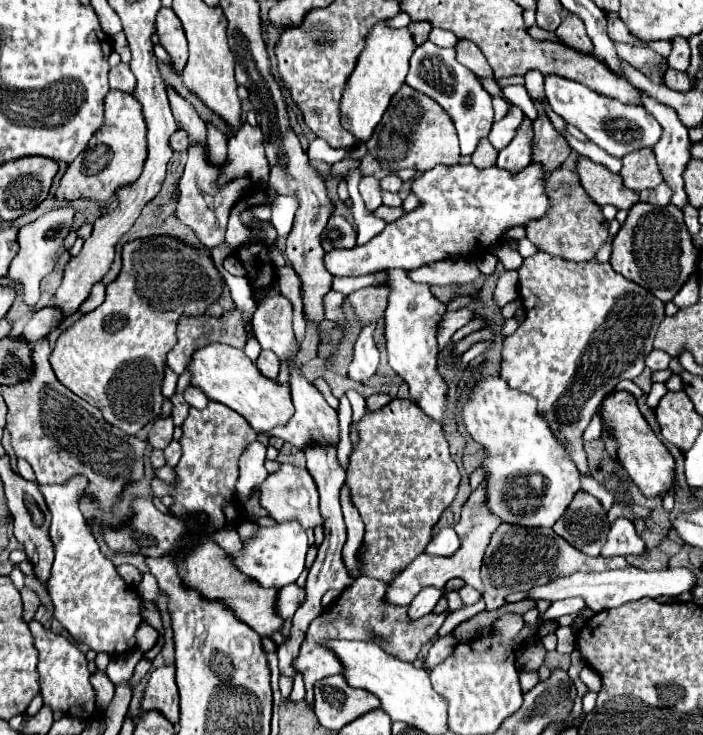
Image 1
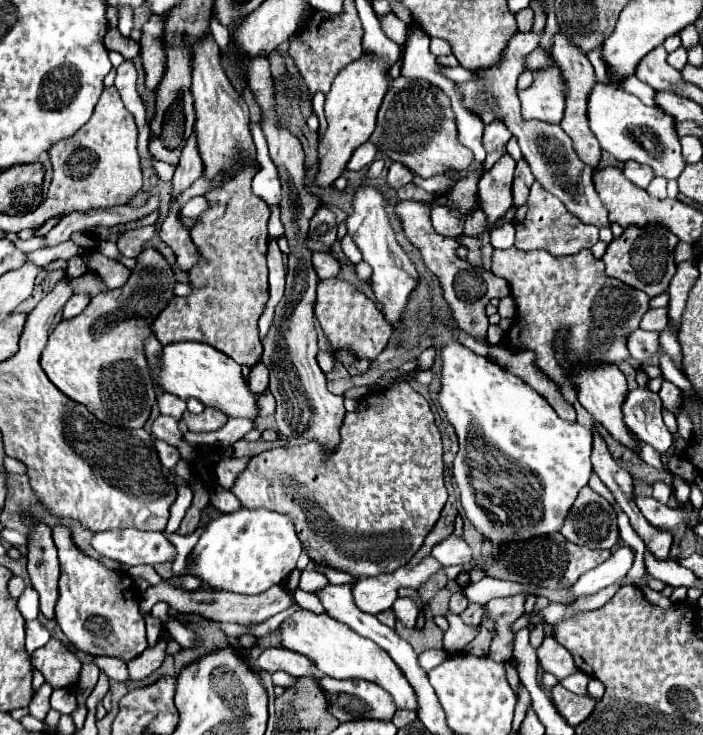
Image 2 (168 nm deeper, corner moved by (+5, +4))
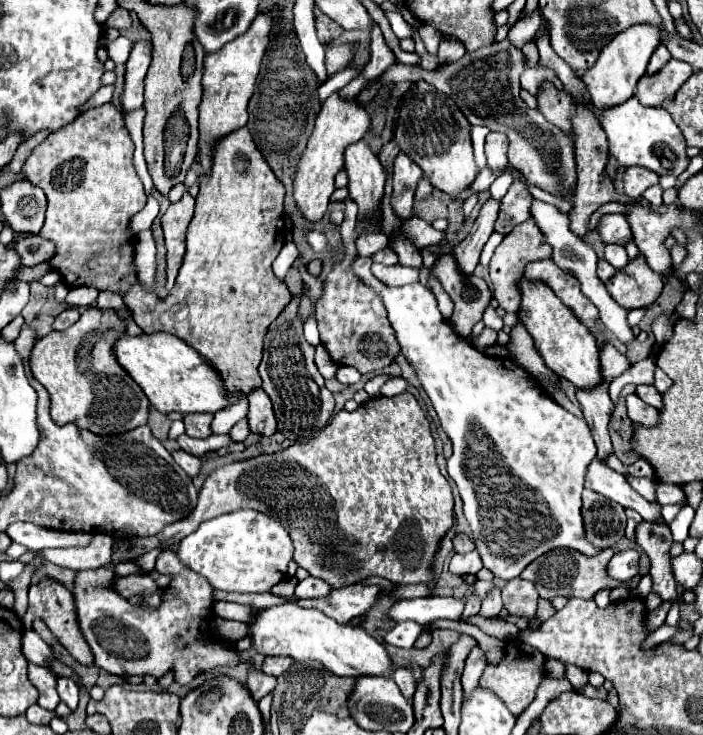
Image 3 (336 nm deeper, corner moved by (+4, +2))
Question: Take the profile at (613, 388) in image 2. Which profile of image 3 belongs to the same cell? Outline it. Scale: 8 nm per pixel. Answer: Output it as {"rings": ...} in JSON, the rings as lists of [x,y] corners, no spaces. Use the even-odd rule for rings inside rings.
{"rings":[[[525,275],[519,279],[521,305],[519,305],[519,321],[531,333],[535,347],[543,355],[547,367],[551,367],[559,377],[569,379],[577,389],[589,389],[601,383],[601,367],[599,367],[599,345],[597,339],[579,323],[579,317],[559,301],[559,297],[543,283],[531,283]]]}

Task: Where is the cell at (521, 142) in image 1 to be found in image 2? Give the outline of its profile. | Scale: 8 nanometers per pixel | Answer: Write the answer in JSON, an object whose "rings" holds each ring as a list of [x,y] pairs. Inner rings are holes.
{"rings":[[[504,153],[490,171],[486,171],[478,183],[480,209],[488,221],[498,221],[512,207],[512,177],[516,161]]]}

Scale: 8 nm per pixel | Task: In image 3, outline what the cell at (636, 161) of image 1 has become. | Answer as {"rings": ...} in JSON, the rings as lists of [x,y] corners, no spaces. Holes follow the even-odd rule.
{"rings":[[[627,167],[623,173],[623,183],[625,183],[625,195],[639,199],[647,187],[659,183],[659,175],[647,171],[645,167]]]}

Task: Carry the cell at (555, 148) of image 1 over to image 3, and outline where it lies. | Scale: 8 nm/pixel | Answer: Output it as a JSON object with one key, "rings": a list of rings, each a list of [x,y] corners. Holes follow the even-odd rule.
{"rings":[[[515,181],[507,195],[501,199],[501,209],[499,209],[499,219],[495,221],[495,231],[499,231],[501,235],[509,235],[513,231],[513,227],[517,227],[519,223],[527,221],[529,215],[529,207],[531,207],[531,193],[525,189],[523,183]]]}

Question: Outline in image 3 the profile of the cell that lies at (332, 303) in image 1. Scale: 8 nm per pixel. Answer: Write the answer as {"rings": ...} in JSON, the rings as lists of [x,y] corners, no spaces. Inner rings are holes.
{"rings":[[[351,197],[345,199],[345,205],[347,209],[341,225],[341,237],[345,239],[347,245],[347,257],[343,263],[333,267],[333,271],[327,275],[327,283],[325,283],[327,287],[323,289],[323,297],[315,307],[317,309],[315,319],[321,335],[321,345],[327,349],[331,361],[339,367],[351,365],[361,375],[365,375],[365,373],[381,371],[383,367],[393,363],[401,347],[395,339],[395,331],[391,323],[387,321],[387,311],[383,307],[383,301],[379,299],[379,295],[375,295],[375,291],[371,291],[371,287],[363,287],[363,283],[359,283],[357,275],[353,275],[351,271],[351,259],[357,257],[355,221],[359,209]]]}

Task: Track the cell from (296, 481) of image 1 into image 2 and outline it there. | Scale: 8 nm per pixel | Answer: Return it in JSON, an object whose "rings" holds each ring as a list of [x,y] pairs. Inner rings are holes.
{"rings":[[[400,383],[400,385],[396,385],[392,389],[386,389],[386,391],[380,391],[380,393],[366,393],[360,399],[358,409],[352,411],[352,413],[346,413],[346,417],[342,421],[342,427],[340,427],[340,437],[342,437],[340,447],[328,459],[322,457],[322,449],[314,441],[308,441],[306,445],[300,445],[300,447],[270,449],[266,453],[260,453],[260,455],[252,457],[246,471],[242,471],[240,477],[236,479],[236,483],[232,485],[232,493],[240,499],[242,507],[270,509],[270,511],[290,515],[294,519],[294,523],[296,523],[298,537],[300,537],[302,545],[306,547],[312,561],[326,563],[330,567],[342,569],[342,571],[346,571],[346,573],[350,573],[354,577],[374,577],[374,575],[380,575],[380,573],[392,573],[398,567],[406,565],[412,559],[412,555],[420,549],[426,533],[438,521],[440,511],[442,511],[442,507],[444,507],[444,503],[448,499],[448,491],[446,491],[446,483],[444,483],[444,465],[442,465],[442,439],[440,439],[440,431],[438,431],[438,427],[434,423],[434,413],[430,409],[428,401],[420,393],[416,393],[408,383]]]}

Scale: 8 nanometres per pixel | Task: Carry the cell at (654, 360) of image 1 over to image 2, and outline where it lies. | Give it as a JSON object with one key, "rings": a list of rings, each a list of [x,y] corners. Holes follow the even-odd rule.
{"rings":[[[634,331],[630,333],[628,337],[628,349],[630,349],[630,355],[642,365],[646,363],[652,355],[658,353],[660,349],[660,333],[652,333],[652,331]]]}

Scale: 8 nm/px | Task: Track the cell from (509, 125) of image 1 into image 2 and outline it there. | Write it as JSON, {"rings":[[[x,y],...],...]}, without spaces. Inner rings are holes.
{"rings":[[[492,121],[484,127],[484,149],[486,149],[486,161],[484,171],[488,171],[500,157],[506,153],[506,143],[512,137],[512,133],[502,125],[502,121]]]}

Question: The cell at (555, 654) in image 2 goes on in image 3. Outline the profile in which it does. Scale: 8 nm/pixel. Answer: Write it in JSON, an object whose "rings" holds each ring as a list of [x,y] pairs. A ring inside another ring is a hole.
{"rings":[[[567,665],[567,679],[569,679],[569,683],[573,685],[575,691],[579,691],[581,687],[585,687],[589,683],[587,671],[583,671],[583,669],[575,667],[575,665]]]}

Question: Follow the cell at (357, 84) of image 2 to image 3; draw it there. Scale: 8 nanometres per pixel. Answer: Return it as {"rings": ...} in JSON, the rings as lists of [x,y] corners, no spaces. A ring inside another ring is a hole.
{"rings":[[[337,93],[329,95],[321,111],[317,113],[313,135],[309,137],[309,143],[295,167],[295,179],[293,179],[293,199],[299,207],[299,213],[311,221],[317,223],[323,219],[329,197],[335,191],[335,175],[343,169],[343,153],[345,147],[363,139],[365,131],[369,129],[369,115],[365,107],[361,107],[357,101],[343,101]]]}

